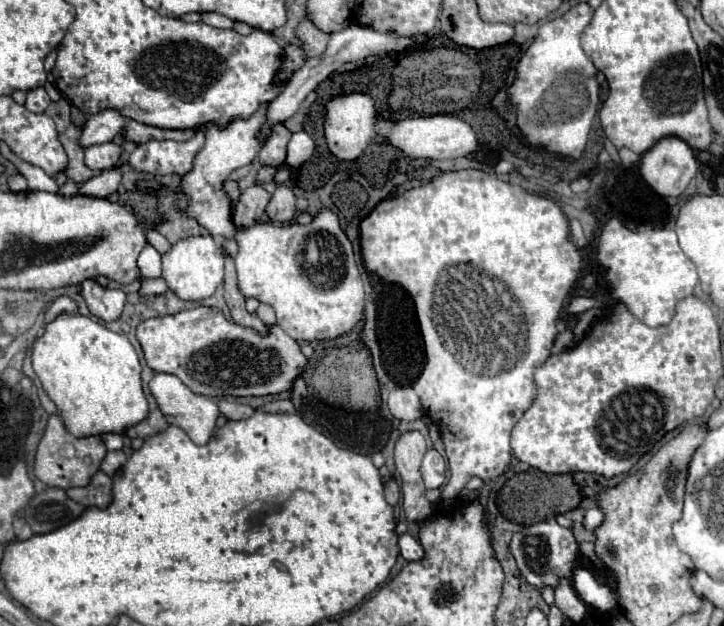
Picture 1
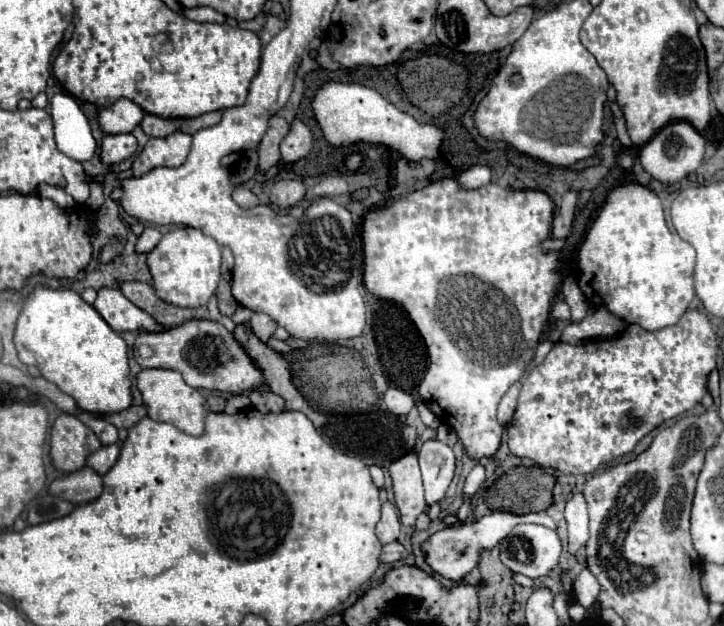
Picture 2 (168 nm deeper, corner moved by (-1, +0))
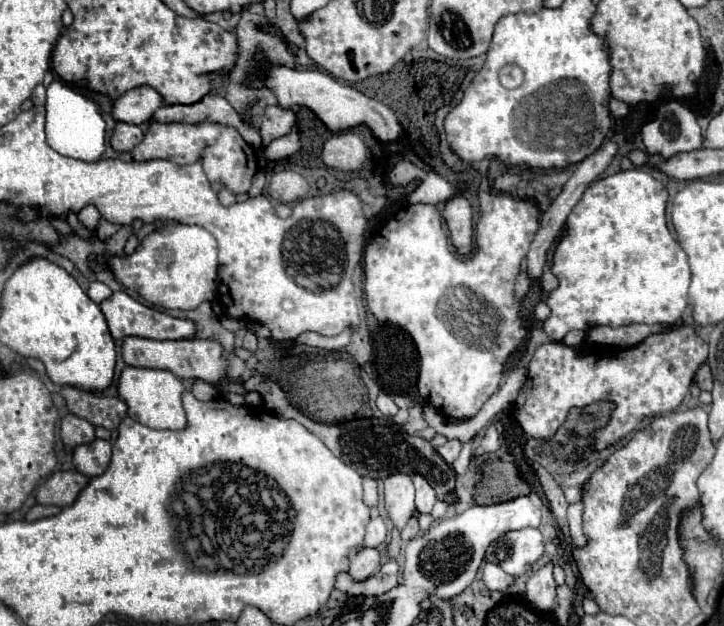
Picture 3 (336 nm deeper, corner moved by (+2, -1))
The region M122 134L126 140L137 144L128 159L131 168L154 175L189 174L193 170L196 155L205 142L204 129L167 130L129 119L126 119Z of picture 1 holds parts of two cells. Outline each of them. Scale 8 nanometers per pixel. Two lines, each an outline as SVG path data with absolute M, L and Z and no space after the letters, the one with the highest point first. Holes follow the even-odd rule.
M126 119L126 125L122 134L129 142L139 145L150 142L150 140L189 141L191 137L194 137L195 133L197 133L197 129L167 130L147 126L136 120Z
M197 129L189 141L150 140L137 145L128 163L134 170L148 174L189 174L204 142L204 129Z

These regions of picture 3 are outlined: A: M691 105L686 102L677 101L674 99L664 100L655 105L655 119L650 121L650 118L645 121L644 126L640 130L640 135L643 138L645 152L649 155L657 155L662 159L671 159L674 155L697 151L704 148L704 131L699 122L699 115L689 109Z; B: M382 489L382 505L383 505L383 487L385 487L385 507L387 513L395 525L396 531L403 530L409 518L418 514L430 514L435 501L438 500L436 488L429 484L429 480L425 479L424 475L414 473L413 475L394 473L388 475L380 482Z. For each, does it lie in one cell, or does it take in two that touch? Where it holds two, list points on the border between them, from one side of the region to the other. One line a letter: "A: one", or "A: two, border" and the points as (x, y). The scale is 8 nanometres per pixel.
A: one
B: two, border (412, 475), (411, 480), (415, 490), (414, 505), (417, 512)

